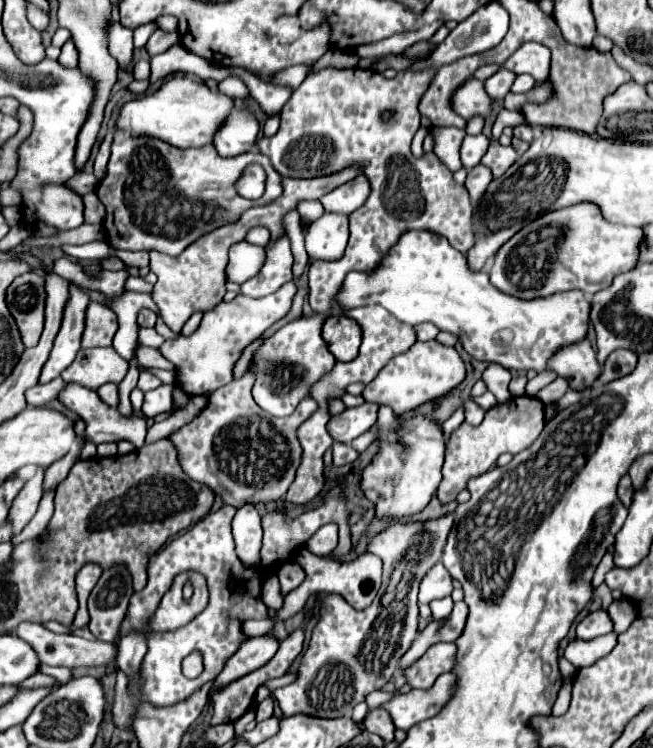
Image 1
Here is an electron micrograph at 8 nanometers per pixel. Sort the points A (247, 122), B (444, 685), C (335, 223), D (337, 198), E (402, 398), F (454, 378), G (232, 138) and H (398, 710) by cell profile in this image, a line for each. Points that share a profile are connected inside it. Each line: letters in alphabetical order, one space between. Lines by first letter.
A G
B H
C
D
E F

